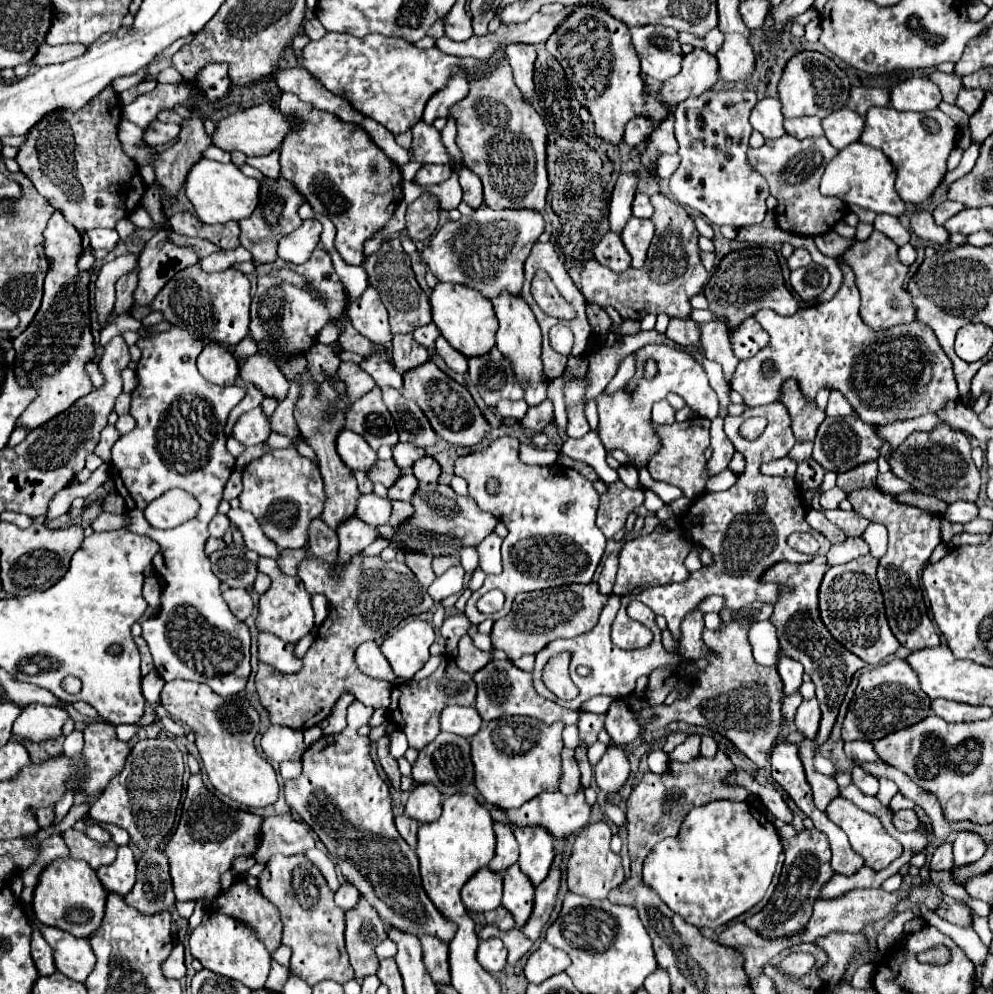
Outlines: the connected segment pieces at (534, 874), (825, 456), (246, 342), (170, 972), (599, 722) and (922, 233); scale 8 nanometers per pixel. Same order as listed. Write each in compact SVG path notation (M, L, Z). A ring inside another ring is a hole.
M513 826L515 838L521 846L519 868L529 876L533 886L539 886L553 864L553 838L545 828L517 828Z
M845 416L845 418L825 418L823 424L817 430L813 458L825 468L835 472L847 472L861 462L877 460L879 456L881 438L875 434L875 428L871 424L865 424L859 420L859 416Z
M247 336L247 338L243 338L237 346L235 346L235 358L237 358L237 362L239 362L239 366L243 366L243 360L247 358L247 356L253 356L257 352L257 346L253 344L253 340L251 340L251 336Z
M175 944L169 958L163 962L163 974L169 978L183 978L185 976L185 964L183 964L183 944Z
M593 712L579 714L579 722L577 722L579 746L585 744L589 748L595 744L597 734L603 728L603 720L605 720L605 714L593 714Z
M915 212L911 216L911 228L923 240L929 240L929 242L935 242L941 246L949 244L949 232L943 226L935 224L935 220L929 212Z

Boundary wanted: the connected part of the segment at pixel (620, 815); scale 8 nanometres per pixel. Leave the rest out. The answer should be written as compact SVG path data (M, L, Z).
M607 802L607 806L605 806L605 814L609 816L609 820L611 820L611 822L615 822L615 824L617 824L617 828L625 826L625 812L623 812L617 804Z

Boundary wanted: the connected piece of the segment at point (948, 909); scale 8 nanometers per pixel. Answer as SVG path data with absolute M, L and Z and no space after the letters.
M947 902L947 904L941 904L937 908L937 914L939 918L955 924L955 926L963 926L963 928L971 928L971 908L963 902Z

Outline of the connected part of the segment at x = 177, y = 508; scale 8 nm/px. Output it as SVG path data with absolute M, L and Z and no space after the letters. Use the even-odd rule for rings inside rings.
M169 490L161 498L153 500L147 508L147 518L153 528L175 528L181 522L193 518L199 504L183 490Z

